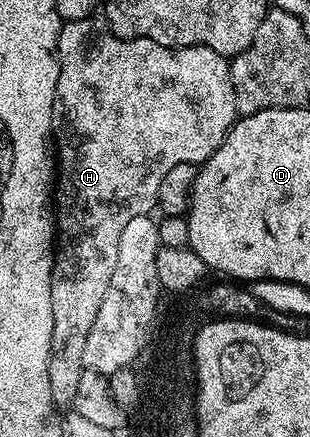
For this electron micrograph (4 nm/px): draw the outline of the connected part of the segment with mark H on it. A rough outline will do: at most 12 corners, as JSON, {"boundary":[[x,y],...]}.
{"boundary":[[63,22],[48,382],[132,217],[239,118],[227,56]]}

